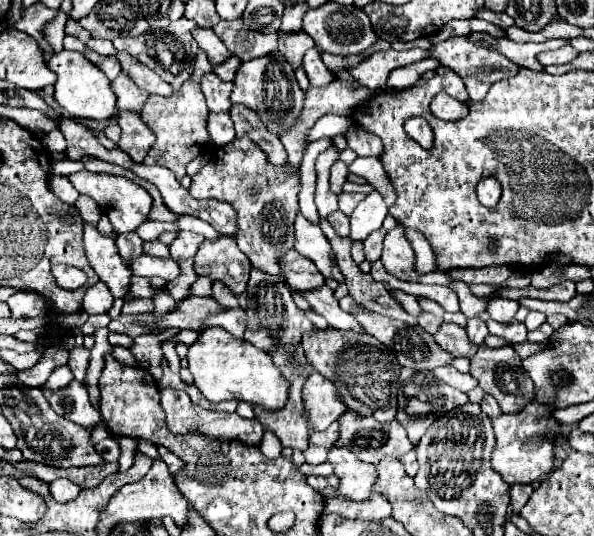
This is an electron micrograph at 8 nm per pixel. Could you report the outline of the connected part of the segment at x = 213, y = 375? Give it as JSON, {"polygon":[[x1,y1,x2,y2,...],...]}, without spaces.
{"polygon":[[212,326,200,332,198,340,188,348,186,358,188,358,188,370,194,376,194,386,210,402,236,398,236,400,248,400,252,404,262,404,268,410,278,410,286,402,288,382,282,378,280,370,274,368,270,356,264,350,246,344,246,340,228,334,220,326]]}

